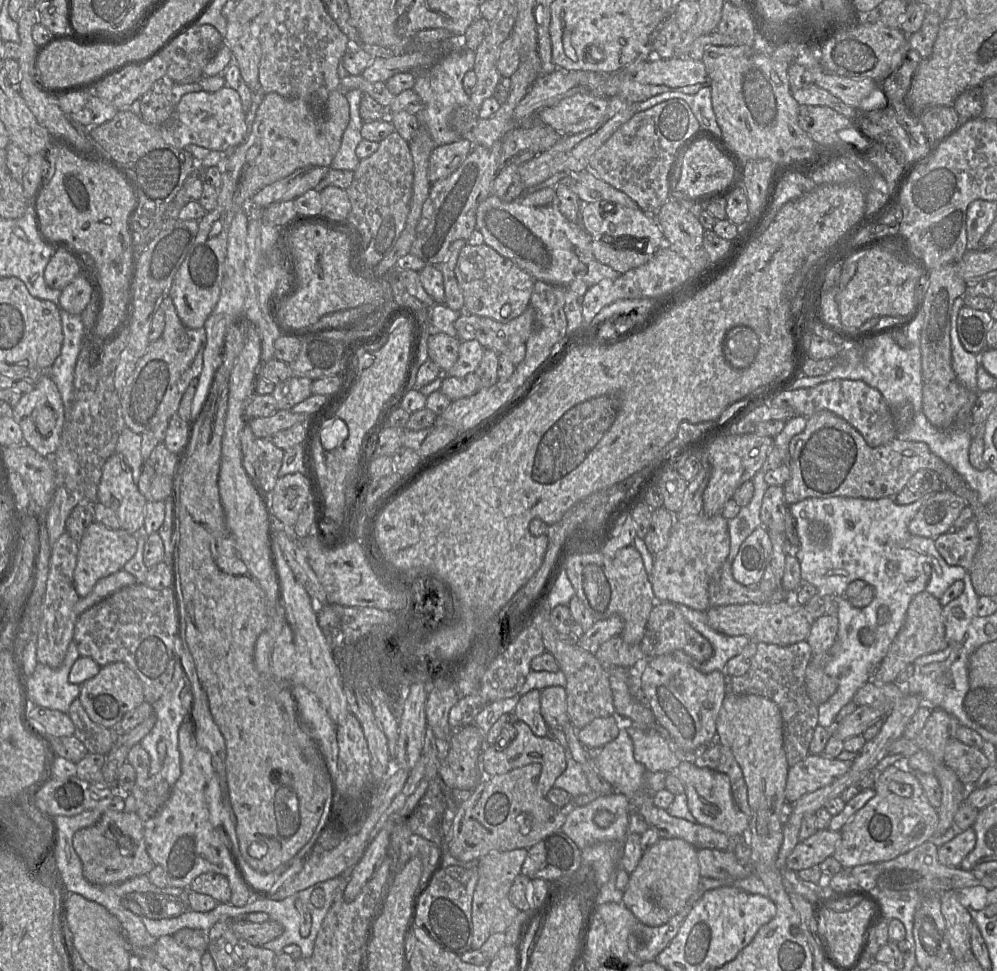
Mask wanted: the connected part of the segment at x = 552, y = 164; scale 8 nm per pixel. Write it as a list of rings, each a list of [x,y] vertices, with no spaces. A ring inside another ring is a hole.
[[[619,96],[609,98],[607,111],[596,126],[578,134],[563,136],[548,150],[519,165],[518,171],[524,187],[535,186],[559,172],[579,173],[589,169],[590,158],[596,150],[635,115],[635,105],[632,104]]]

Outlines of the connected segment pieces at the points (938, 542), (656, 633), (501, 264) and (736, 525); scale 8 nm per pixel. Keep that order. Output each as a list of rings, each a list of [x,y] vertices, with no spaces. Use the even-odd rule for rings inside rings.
[[[973,519],[960,530],[950,530],[934,540],[935,547],[951,566],[961,566],[969,571],[980,545],[980,534]]]
[[[656,602],[647,621],[640,647],[646,658],[683,651],[698,662],[705,662],[713,655],[713,647],[700,633],[694,630],[684,618],[677,605],[670,602]]]
[[[471,240],[461,249],[455,276],[464,296],[467,313],[507,323],[529,306],[535,279],[510,259],[501,256],[482,240]]]
[[[760,469],[752,478],[754,494],[747,506],[741,507],[739,513],[733,519],[728,520],[728,532],[730,537],[730,551],[726,562],[733,563],[743,541],[758,527],[762,526],[760,509],[763,496],[769,487],[765,481],[765,473],[768,470]]]

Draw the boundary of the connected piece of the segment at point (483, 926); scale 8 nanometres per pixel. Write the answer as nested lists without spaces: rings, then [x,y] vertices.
[[[524,848],[491,852],[478,860],[478,882],[472,901],[473,938],[471,949],[480,950],[486,940],[495,933],[505,933],[514,918],[519,914],[509,899],[509,890],[515,878],[521,874],[522,865],[527,857]]]

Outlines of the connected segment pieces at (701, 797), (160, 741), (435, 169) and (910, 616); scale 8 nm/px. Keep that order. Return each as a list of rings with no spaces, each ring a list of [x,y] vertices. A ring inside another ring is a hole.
[[[681,760],[674,773],[684,784],[688,808],[697,823],[728,836],[742,836],[748,830],[749,817],[734,802],[727,774],[707,767],[698,767],[691,760]]]
[[[180,660],[174,666],[171,681],[166,686],[162,696],[153,703],[156,723],[148,734],[139,742],[150,757],[150,775],[161,774],[168,785],[176,783],[181,775],[181,756],[178,748],[178,730],[180,725],[186,721],[186,716],[191,713],[193,695],[191,685],[184,672]]]
[[[461,138],[450,144],[435,146],[428,165],[430,183],[444,179],[457,170],[473,147],[470,138]]]
[[[921,592],[913,598],[904,625],[893,641],[888,654],[874,670],[872,681],[884,684],[895,683],[899,673],[918,657],[941,651],[947,647],[942,610],[940,600],[928,592]]]

